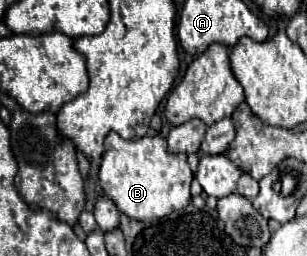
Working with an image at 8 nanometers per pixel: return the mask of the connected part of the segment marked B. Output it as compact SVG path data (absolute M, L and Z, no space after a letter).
M110 132L104 142L104 156L100 166L100 186L108 198L114 200L118 210L134 220L148 222L164 218L190 204L190 182L194 178L186 154L168 154L162 136L144 136L140 140L124 140Z

